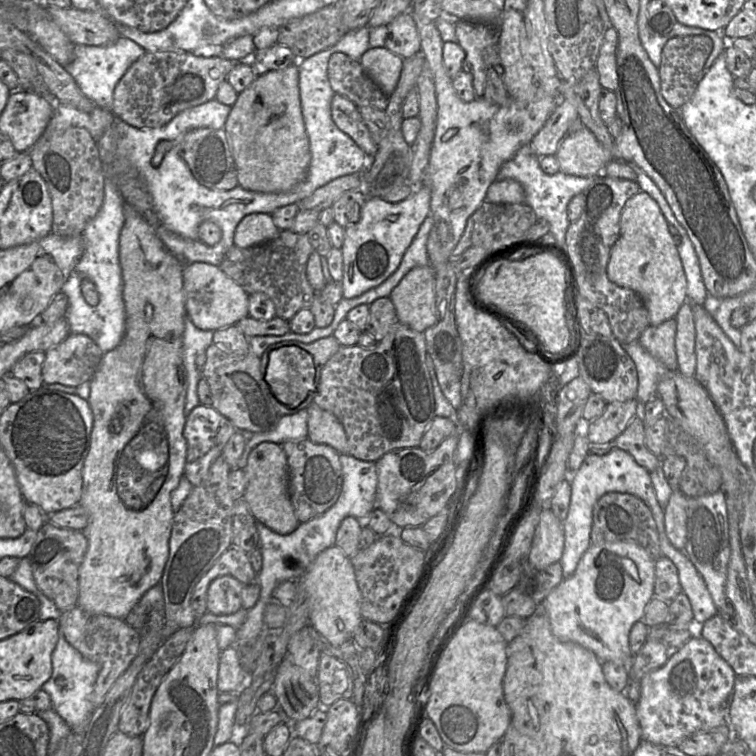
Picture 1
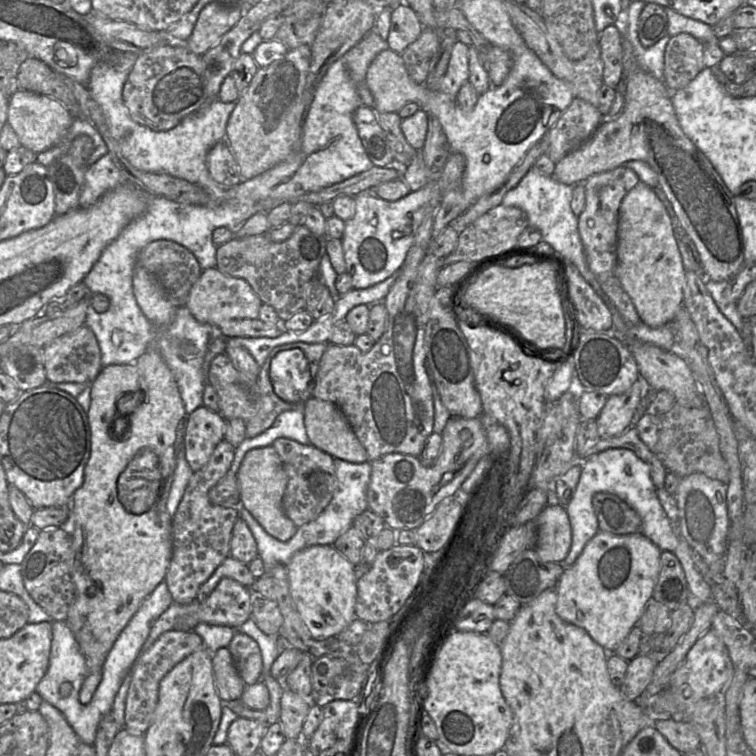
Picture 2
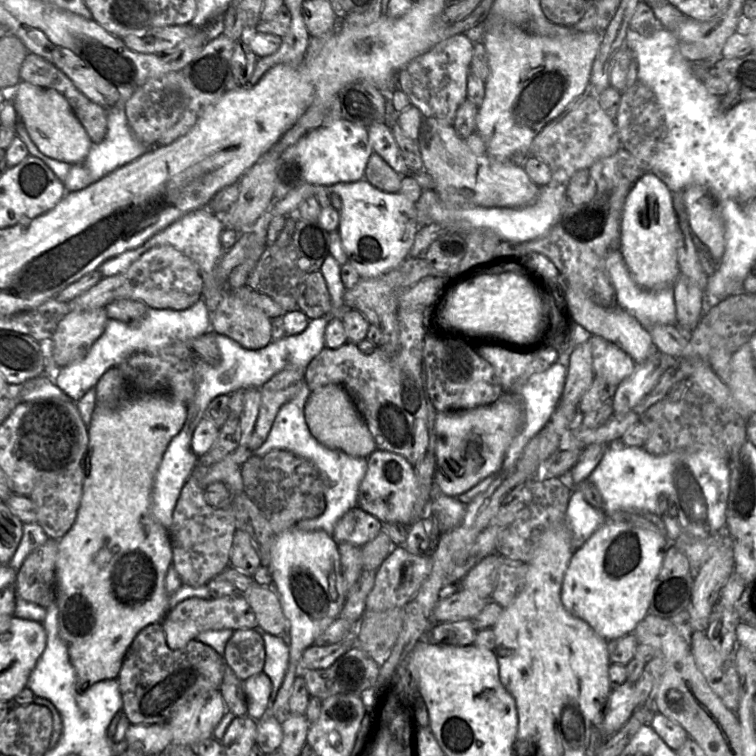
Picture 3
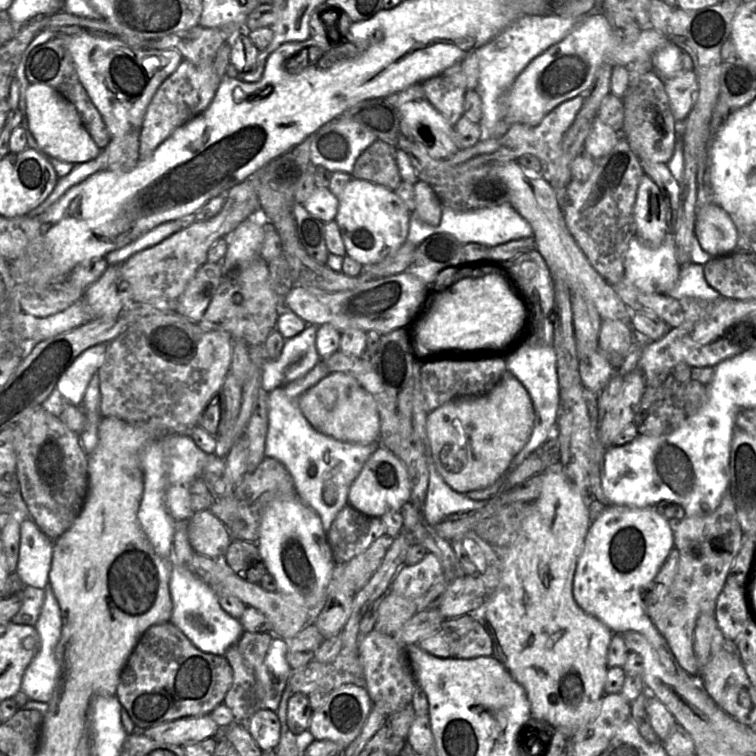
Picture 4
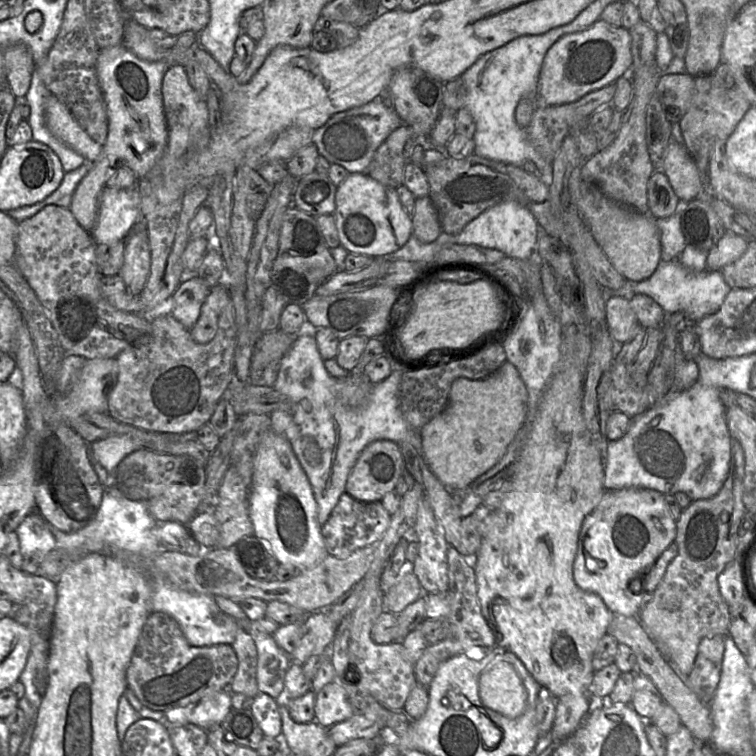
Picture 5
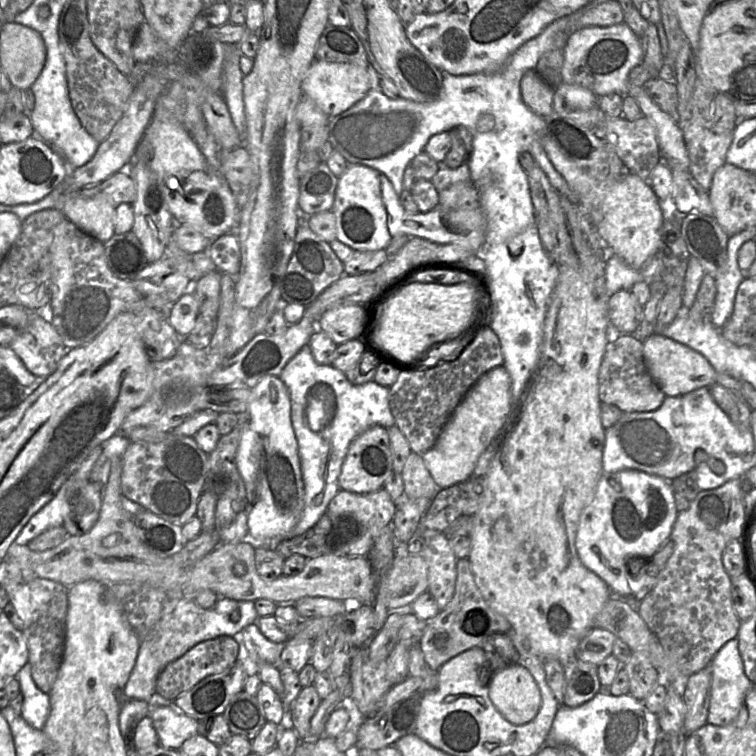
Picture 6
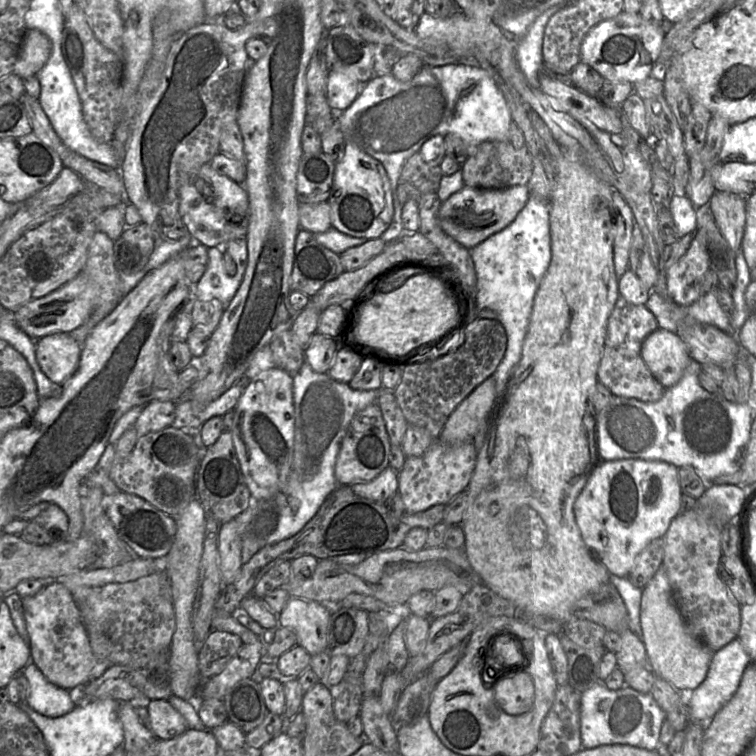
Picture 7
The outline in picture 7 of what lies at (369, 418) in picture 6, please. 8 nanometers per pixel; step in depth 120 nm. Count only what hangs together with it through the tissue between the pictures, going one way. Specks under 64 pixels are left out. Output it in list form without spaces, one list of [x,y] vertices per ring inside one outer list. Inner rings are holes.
[[[304,362],[293,376],[294,392],[294,447],[289,473],[269,498],[255,499],[250,495],[247,509],[237,515],[236,521],[241,537],[241,557],[245,564],[263,547],[290,538],[301,531],[315,516],[325,499],[339,485],[335,478],[335,464],[340,445],[354,415],[370,404],[377,403],[379,390],[354,390],[348,383],[338,382],[327,373],[317,373]]]

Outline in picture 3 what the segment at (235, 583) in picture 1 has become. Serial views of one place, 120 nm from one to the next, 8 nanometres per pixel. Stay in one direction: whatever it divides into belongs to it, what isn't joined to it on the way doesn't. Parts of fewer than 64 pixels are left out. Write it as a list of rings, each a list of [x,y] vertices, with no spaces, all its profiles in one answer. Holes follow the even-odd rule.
[[[240,592],[222,598],[184,600],[169,610],[161,624],[167,644],[171,649],[183,648],[190,640],[196,639],[197,635],[205,630],[256,629],[258,626],[254,611]]]

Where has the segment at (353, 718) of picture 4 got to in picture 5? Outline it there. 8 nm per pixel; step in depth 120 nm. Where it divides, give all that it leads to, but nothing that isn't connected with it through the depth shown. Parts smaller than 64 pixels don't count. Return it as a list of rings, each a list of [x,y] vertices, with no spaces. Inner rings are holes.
[[[335,679],[316,694],[314,710],[314,721],[323,727],[331,727],[356,714],[347,690]]]

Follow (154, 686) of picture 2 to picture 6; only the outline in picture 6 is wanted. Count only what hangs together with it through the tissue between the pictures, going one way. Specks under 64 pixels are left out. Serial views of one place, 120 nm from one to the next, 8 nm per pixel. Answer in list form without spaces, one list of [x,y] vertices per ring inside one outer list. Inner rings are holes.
[[[220,635],[215,638],[199,642],[180,658],[169,663],[159,674],[155,692],[162,698],[175,704],[175,699],[190,690],[198,682],[209,675],[220,673],[231,667],[237,660],[239,645],[234,637]]]

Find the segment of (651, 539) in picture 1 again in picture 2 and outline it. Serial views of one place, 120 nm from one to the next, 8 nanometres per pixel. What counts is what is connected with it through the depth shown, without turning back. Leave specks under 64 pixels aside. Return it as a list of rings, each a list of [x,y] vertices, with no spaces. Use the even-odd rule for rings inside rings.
[[[598,492],[592,498],[599,531],[627,535],[642,533],[642,520],[637,511],[618,496]]]

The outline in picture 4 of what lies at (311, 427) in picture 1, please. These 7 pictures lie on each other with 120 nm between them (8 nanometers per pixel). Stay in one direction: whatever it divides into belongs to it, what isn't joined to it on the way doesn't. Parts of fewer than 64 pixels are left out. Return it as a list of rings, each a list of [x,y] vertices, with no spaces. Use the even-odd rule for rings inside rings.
[[[333,372],[302,393],[299,408],[317,431],[343,442],[369,444],[379,441],[380,420],[377,404],[350,374]]]

